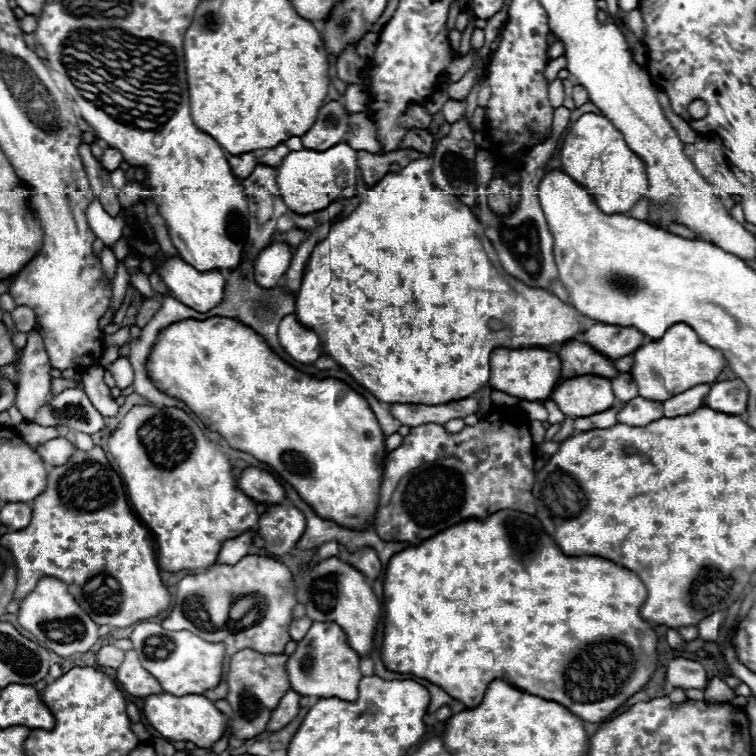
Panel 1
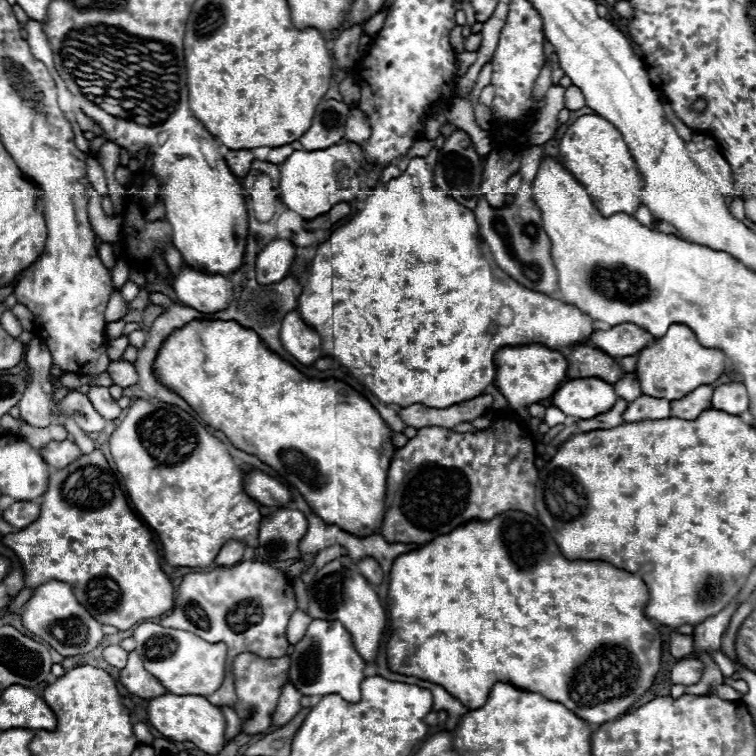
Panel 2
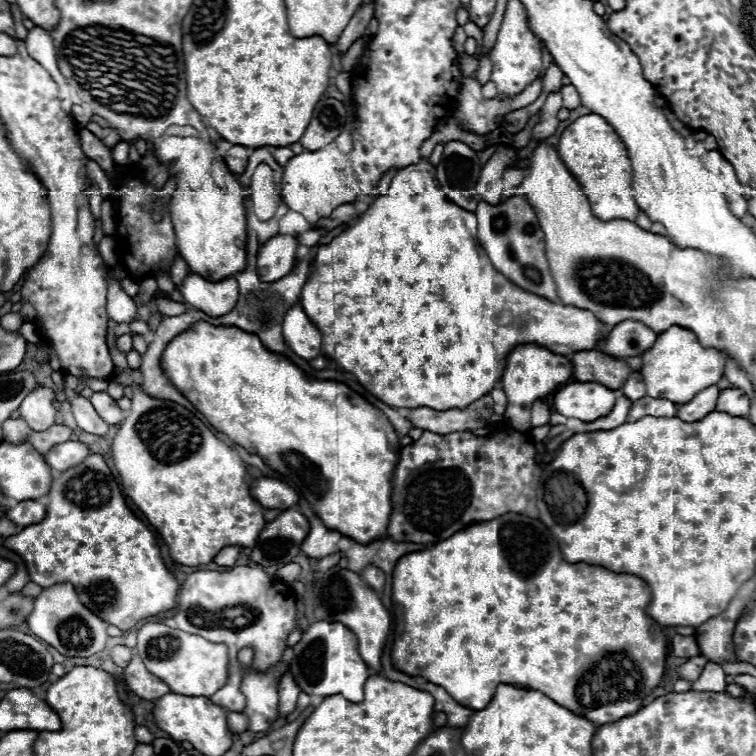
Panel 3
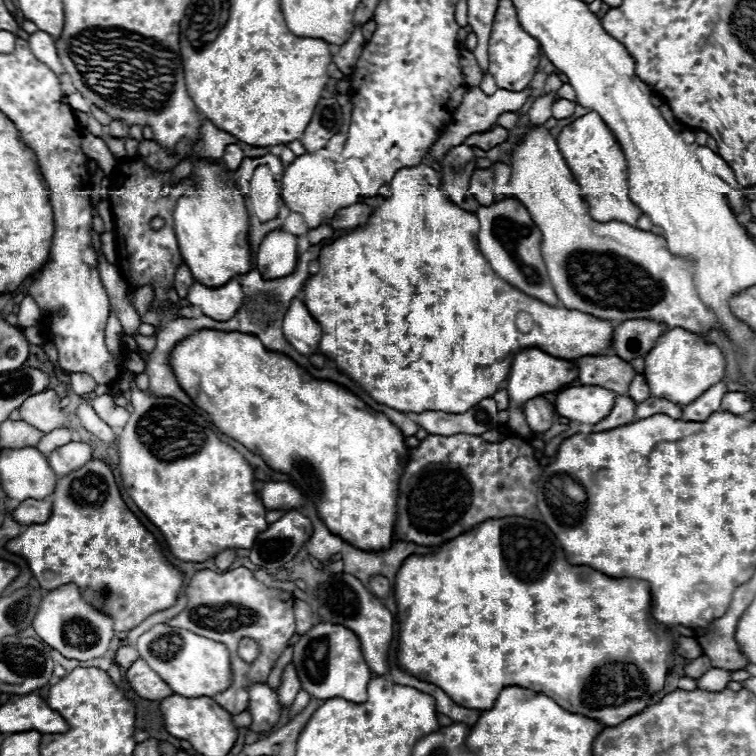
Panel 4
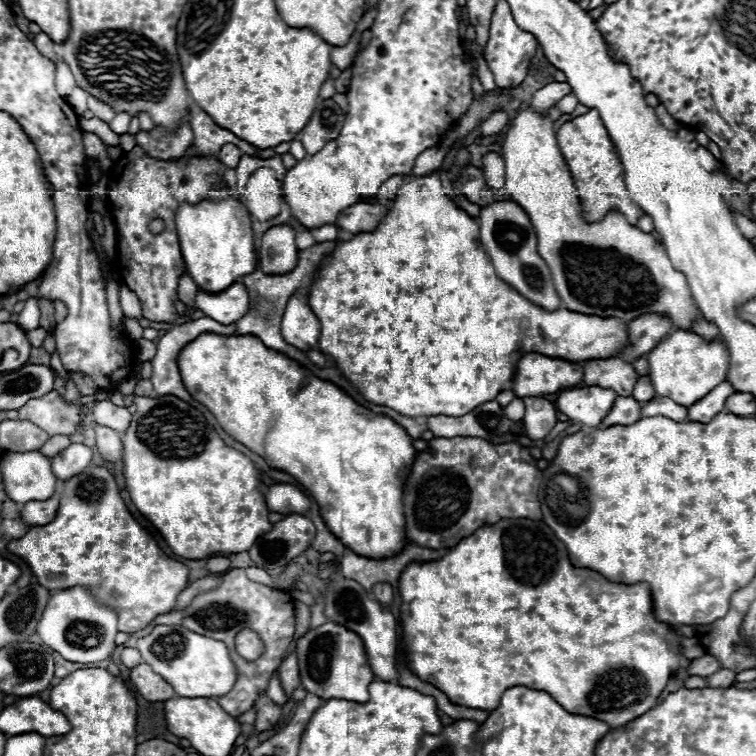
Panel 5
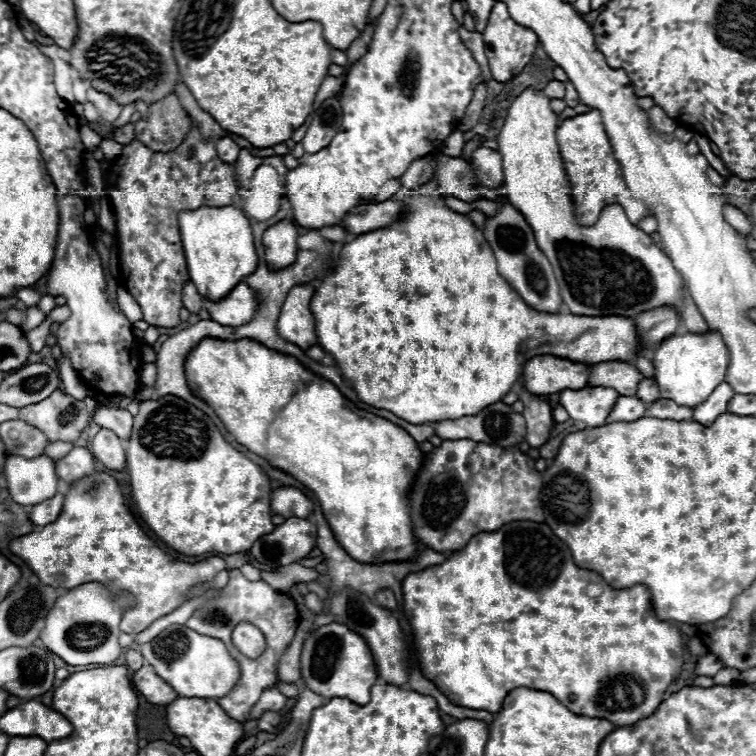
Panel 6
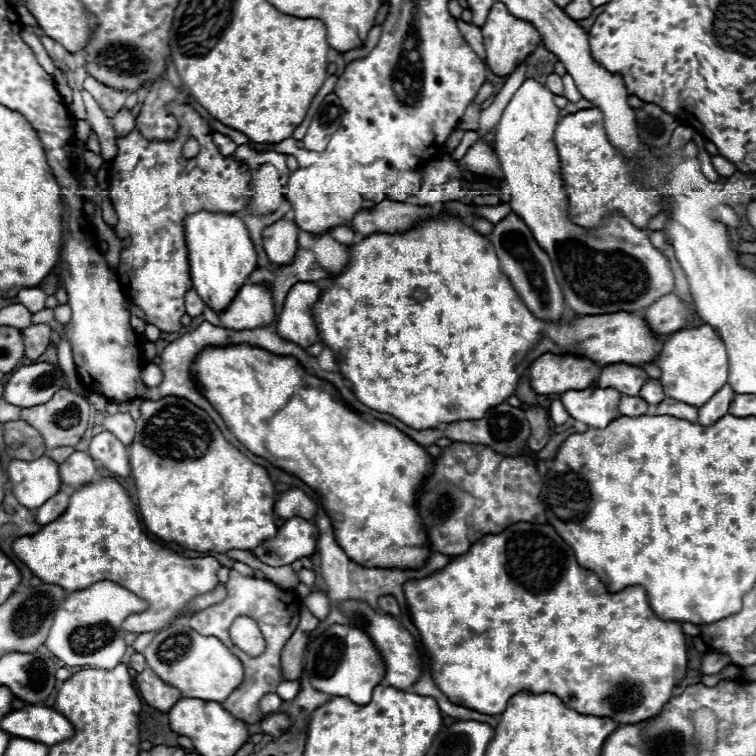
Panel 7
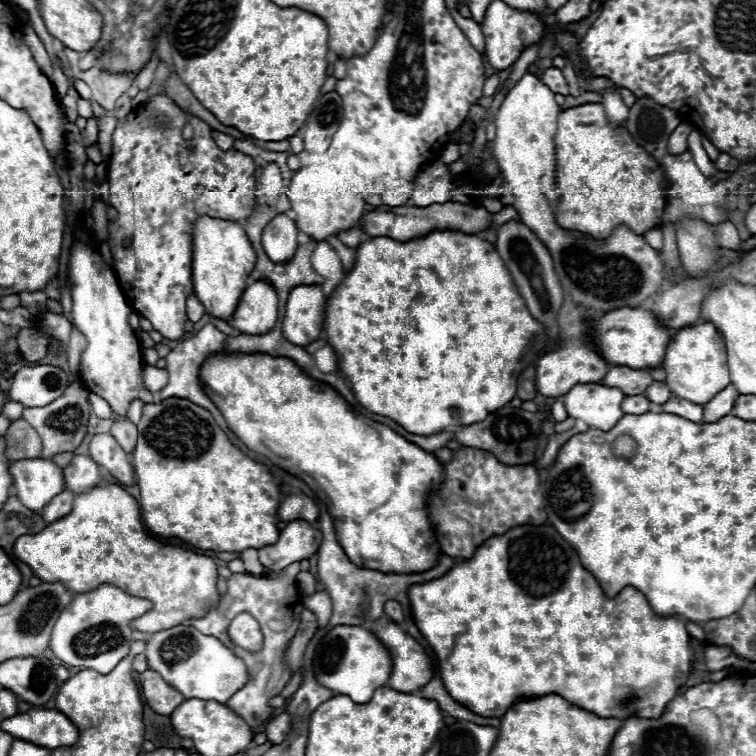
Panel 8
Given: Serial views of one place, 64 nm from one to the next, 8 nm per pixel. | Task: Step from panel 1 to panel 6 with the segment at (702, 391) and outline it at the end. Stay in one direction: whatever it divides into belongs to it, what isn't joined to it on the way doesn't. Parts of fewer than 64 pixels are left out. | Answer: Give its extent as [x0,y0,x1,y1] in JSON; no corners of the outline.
[692,382,736,426]

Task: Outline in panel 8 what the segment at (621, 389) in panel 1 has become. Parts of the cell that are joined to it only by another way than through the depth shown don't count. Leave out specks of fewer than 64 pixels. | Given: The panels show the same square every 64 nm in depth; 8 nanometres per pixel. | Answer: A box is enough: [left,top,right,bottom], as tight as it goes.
[644,380,672,404]

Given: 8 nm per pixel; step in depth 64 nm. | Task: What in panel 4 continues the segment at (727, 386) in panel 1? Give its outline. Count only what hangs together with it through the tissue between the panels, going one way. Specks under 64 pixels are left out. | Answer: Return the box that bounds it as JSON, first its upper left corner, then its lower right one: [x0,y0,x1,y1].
[720,392,752,416]

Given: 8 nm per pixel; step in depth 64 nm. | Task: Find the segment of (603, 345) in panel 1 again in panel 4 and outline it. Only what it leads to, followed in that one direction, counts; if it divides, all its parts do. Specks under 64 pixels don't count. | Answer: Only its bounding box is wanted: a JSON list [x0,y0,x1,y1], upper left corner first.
[610,320,668,362]

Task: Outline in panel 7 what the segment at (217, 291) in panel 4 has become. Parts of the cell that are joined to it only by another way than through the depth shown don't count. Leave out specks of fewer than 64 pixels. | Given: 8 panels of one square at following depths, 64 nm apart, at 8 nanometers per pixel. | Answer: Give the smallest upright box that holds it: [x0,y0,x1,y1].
[218,284,274,330]

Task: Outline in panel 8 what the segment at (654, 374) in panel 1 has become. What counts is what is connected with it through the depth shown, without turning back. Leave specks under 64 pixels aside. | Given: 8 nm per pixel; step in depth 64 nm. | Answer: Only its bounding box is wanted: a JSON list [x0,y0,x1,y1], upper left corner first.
[662,322,730,404]

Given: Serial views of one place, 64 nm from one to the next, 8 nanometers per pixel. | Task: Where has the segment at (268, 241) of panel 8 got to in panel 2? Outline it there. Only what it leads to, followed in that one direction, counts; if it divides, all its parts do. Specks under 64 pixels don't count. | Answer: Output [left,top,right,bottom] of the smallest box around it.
[256,240,296,284]

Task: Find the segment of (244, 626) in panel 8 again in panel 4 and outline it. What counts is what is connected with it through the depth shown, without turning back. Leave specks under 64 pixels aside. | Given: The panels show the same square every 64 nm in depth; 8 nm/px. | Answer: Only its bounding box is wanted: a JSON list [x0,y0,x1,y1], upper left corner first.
[238,638,258,662]

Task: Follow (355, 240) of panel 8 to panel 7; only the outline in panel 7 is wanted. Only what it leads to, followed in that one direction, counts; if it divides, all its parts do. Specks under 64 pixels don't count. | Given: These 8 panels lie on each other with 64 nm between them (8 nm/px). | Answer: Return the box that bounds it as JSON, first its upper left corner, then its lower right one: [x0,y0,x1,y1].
[328,226,356,246]

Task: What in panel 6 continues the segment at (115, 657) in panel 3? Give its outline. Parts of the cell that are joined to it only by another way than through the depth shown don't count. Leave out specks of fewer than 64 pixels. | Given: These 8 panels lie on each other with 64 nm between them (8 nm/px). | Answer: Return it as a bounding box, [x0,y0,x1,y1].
[124,650,144,670]

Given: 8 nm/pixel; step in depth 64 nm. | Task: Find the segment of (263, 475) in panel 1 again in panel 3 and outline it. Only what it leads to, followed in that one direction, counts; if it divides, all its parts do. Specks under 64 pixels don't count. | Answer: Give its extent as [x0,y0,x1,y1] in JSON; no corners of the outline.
[250,478,298,510]

